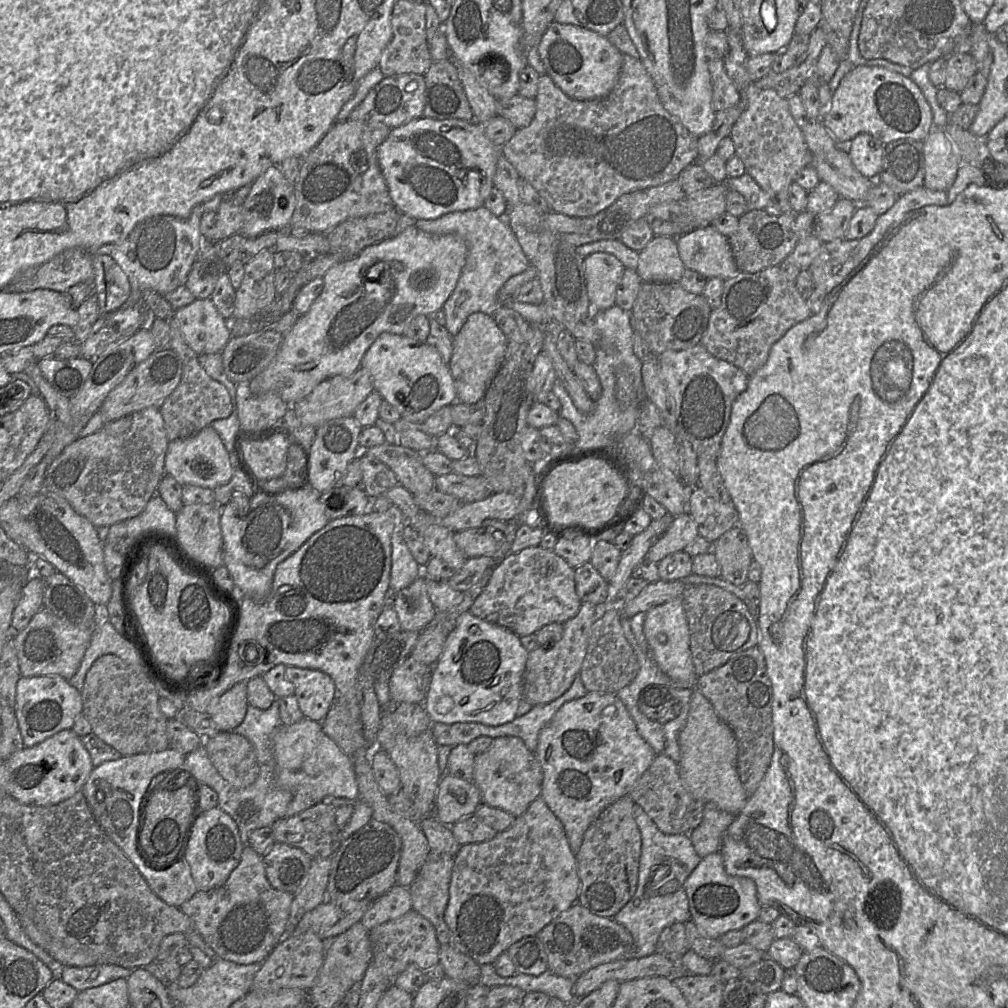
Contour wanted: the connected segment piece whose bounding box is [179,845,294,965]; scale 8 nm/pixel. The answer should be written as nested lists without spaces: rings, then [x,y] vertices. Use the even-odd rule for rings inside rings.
[[[245,845],[238,866],[227,881],[211,890],[199,890],[179,908],[192,921],[195,931],[223,960],[240,965],[262,963],[288,933],[288,919],[294,895],[279,891],[269,883],[263,856]]]

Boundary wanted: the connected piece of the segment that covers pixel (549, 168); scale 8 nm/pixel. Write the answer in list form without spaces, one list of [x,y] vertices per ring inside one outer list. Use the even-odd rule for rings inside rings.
[[[623,54],[622,66],[618,81],[613,90],[602,98],[592,100],[576,100],[568,97],[547,74],[540,75],[538,81],[535,116],[529,126],[520,128],[514,136],[502,146],[502,154],[514,166],[519,176],[530,183],[539,195],[547,202],[553,212],[570,217],[592,217],[612,205],[620,196],[651,187],[660,186],[676,179],[688,165],[698,162],[698,138],[692,135],[682,123],[672,116],[663,106],[658,96],[654,81],[640,59]]]

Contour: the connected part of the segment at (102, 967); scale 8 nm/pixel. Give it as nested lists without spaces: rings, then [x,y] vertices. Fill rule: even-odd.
[[[100,964],[85,967],[64,966],[61,980],[78,992],[98,987],[119,978],[128,979],[133,970],[117,965]]]

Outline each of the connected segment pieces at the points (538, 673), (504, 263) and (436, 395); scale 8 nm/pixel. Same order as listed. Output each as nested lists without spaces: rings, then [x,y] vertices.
[[[582,602],[578,613],[563,623],[563,635],[551,649],[537,647],[528,653],[523,678],[523,699],[532,706],[554,701],[564,694],[580,673],[586,655],[592,624],[599,616],[600,607]]]
[[[484,205],[472,210],[451,212],[436,219],[417,220],[415,225],[429,234],[455,234],[467,244],[465,265],[456,287],[442,307],[446,318],[445,327],[453,337],[459,333],[471,314],[482,312],[494,316],[501,305],[498,301],[501,287],[530,266],[507,220],[495,216]]]
[[[380,334],[362,357],[360,368],[369,373],[374,390],[410,422],[422,424],[443,406],[452,405],[457,400],[449,366],[437,349],[403,334]]]

